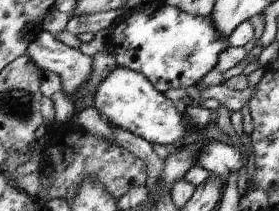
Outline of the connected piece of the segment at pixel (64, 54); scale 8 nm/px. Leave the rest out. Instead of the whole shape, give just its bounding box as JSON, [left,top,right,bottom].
[23,31,91,96]

